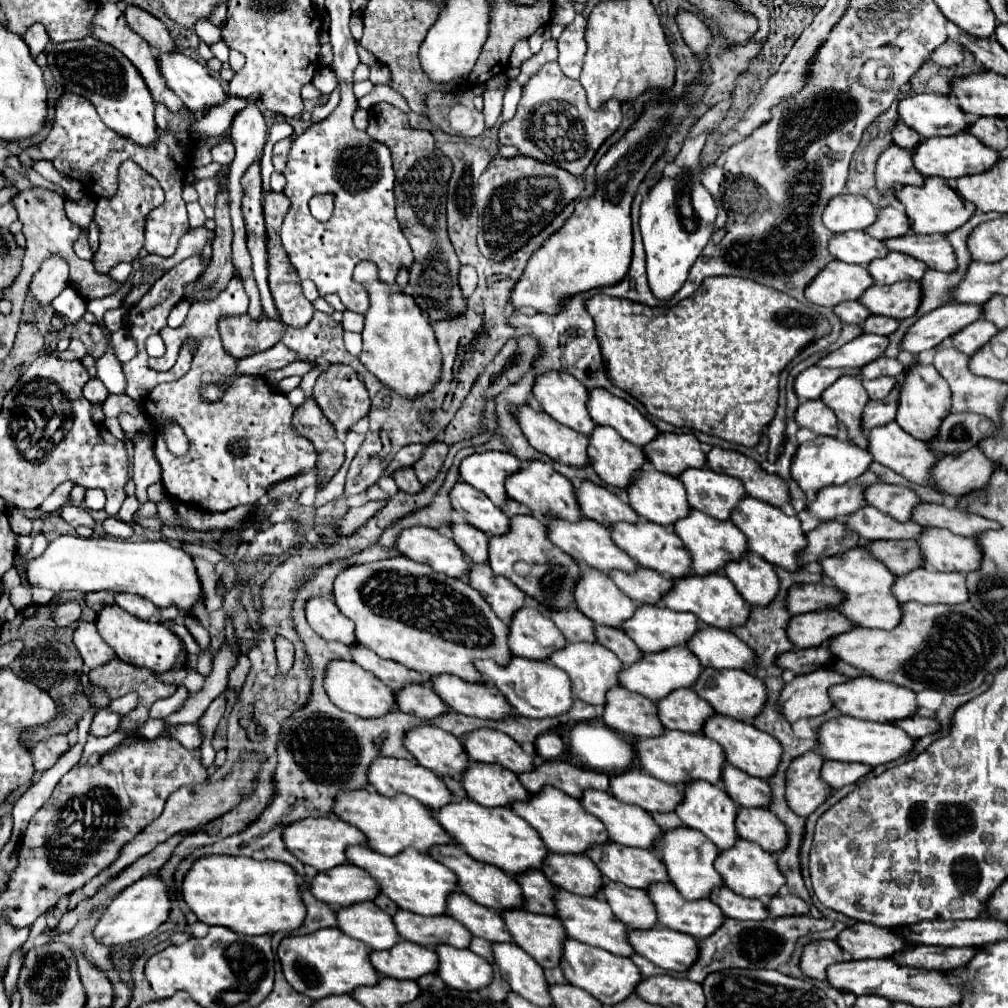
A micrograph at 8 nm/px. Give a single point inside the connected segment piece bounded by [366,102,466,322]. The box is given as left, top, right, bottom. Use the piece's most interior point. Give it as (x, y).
(422, 172)

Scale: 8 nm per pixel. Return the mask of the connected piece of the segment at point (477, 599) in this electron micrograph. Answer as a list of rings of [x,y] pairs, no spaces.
[[[406,556],[342,570],[334,582],[334,602],[340,612],[356,624],[356,638],[362,646],[374,650],[380,658],[400,662],[420,674],[452,674],[468,682],[484,682],[482,674],[474,668],[474,660],[490,658],[504,666],[512,658],[508,648],[508,624],[492,612],[480,592],[458,578],[438,574],[430,566]]]

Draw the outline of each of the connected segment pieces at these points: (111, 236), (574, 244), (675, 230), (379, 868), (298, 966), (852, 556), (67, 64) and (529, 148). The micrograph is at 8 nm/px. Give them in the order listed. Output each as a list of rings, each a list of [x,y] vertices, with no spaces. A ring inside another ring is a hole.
[[[126,160],[120,166],[120,184],[116,194],[112,198],[98,198],[96,202],[94,220],[100,226],[100,248],[92,258],[96,272],[108,274],[112,266],[120,262],[132,262],[138,256],[140,248],[144,246],[146,216],[152,208],[160,206],[162,202],[164,202],[164,190],[160,188],[160,184],[138,164]]]
[[[678,102],[678,104],[648,104],[646,112],[634,122],[632,130],[628,130],[624,134],[624,138],[614,144],[608,154],[602,156],[602,160],[596,166],[596,194],[594,198],[582,200],[576,204],[576,210],[572,214],[572,218],[562,226],[562,230],[558,230],[554,236],[548,238],[548,242],[536,250],[526,266],[526,270],[522,272],[520,280],[516,282],[514,290],[512,290],[512,306],[514,310],[520,308],[534,308],[536,312],[544,312],[544,314],[556,314],[564,308],[564,300],[568,300],[568,296],[576,296],[594,288],[602,288],[602,286],[614,286],[618,282],[624,280],[624,276],[628,274],[630,268],[630,260],[632,260],[632,224],[630,224],[630,206],[634,200],[634,194],[640,186],[640,182],[646,178],[648,170],[652,168],[652,164],[658,160],[658,156],[664,152],[664,146],[670,138],[670,134],[674,132],[676,124],[686,116],[686,102]]]
[[[682,172],[682,176],[668,178],[664,176],[642,202],[640,208],[640,230],[646,250],[646,274],[652,294],[666,302],[670,300],[686,282],[688,272],[706,242],[712,236],[712,226],[716,218],[716,204],[708,190],[702,186],[698,176]],[[688,218],[688,226],[682,220]]]
[[[352,846],[346,850],[350,864],[356,864],[370,872],[380,884],[384,894],[394,900],[402,910],[410,910],[420,916],[444,916],[448,896],[460,892],[456,874],[444,864],[436,862],[432,856],[406,848],[398,856],[384,856],[380,852],[370,850],[368,846]]]
[[[322,928],[308,936],[288,936],[278,946],[278,958],[288,984],[312,1000],[334,994],[352,994],[360,986],[378,984],[380,974],[372,970],[368,956],[370,948],[364,942],[346,936],[338,928]]]
[[[856,546],[844,554],[828,556],[822,562],[824,574],[832,580],[834,586],[846,592],[846,602],[838,606],[838,610],[864,628],[880,628],[880,630],[892,630],[896,624],[900,624],[900,602],[892,596],[892,584],[896,580],[896,574],[892,574],[880,560],[872,556],[864,546]]]
[[[90,38],[56,44],[48,52],[48,66],[64,90],[88,98],[104,124],[116,134],[140,146],[154,146],[158,140],[154,122],[154,100],[136,68],[112,46]]]
[[[548,62],[526,84],[516,116],[500,126],[500,144],[516,146],[524,156],[552,162],[574,176],[582,176],[598,148],[620,128],[620,124],[622,112],[616,100],[606,102],[600,110],[588,108],[586,92],[580,82],[564,76],[558,62]]]

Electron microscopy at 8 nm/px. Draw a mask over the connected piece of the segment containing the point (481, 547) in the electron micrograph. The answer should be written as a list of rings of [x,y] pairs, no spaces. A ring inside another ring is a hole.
[[[452,524],[454,542],[464,550],[472,562],[486,562],[488,560],[488,536],[470,524]]]

